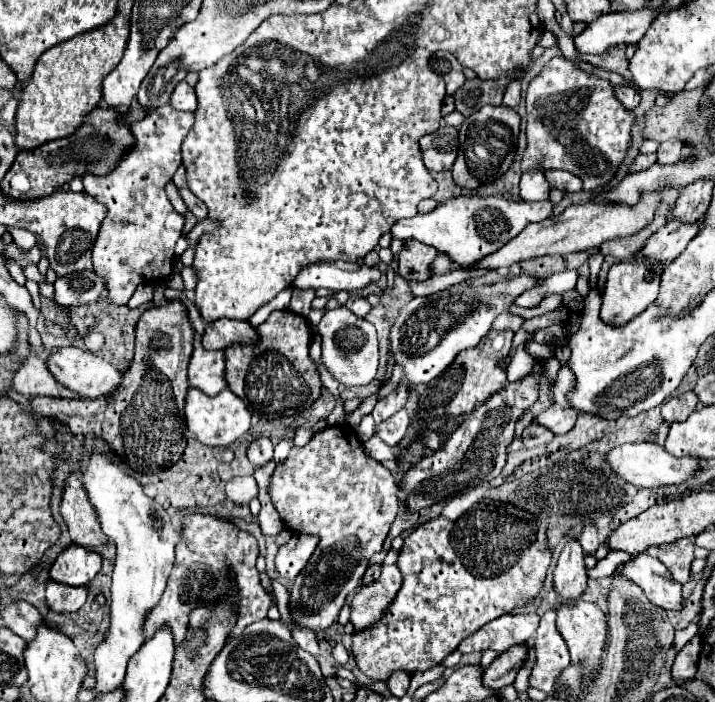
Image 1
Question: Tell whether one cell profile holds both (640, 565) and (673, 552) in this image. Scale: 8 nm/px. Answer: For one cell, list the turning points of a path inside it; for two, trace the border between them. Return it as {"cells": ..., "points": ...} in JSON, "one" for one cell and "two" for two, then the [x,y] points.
{"cells":"two","points":[[652,550],[653,554],[656,554],[656,557],[668,568],[671,576],[678,583],[683,584]]}

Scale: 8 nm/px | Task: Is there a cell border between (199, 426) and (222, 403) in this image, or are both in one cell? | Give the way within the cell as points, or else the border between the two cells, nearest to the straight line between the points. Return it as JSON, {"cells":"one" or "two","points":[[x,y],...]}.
{"cells":"one","points":[[199,421]]}

